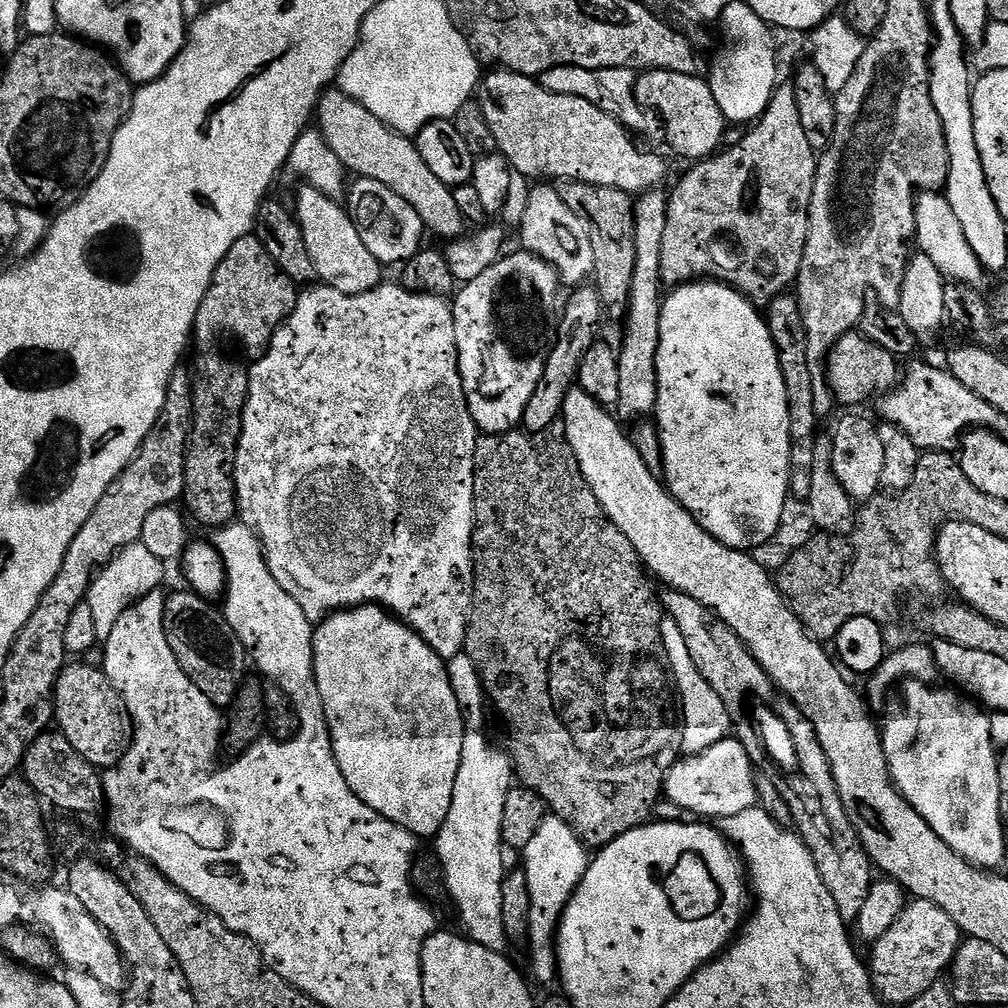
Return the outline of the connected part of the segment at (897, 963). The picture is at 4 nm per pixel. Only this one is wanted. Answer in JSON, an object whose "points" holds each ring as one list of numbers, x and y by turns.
{"points":[[913,899,900,913,899,918,894,922,894,926,890,926,890,930,886,930,886,934,882,934,882,938,877,940,871,949,871,952,873,952,872,964,870,960,870,981,872,987,876,990,876,995,885,1005,900,1004,900,1006,907,1006,911,1000,926,994,926,990,930,990,930,986,938,983,943,977,940,976,943,972,945,975,949,971,961,943,960,927,956,925,954,918,950,918,950,914,946,914,946,910,934,906,934,902,929,900]]}

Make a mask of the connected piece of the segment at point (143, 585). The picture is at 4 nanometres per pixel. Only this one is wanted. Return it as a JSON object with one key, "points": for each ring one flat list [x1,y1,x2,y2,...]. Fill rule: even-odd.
{"points":[[142,543,131,544,113,558,106,567,96,573,90,590,87,604,94,617,94,630,97,641,103,642,110,638,110,630,114,630,114,622,122,618,122,614,132,604,137,604,146,594,157,591,164,580,165,561,154,558,150,550]]}

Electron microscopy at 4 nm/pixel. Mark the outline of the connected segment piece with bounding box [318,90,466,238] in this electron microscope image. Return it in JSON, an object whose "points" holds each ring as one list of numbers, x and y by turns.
{"points":[[329,90,320,98,318,105,318,130,324,136,324,141,338,154,345,169,349,173,365,180,382,182,386,190,394,190,402,202,410,202,414,210,422,218,425,229,436,236,460,238,465,235,466,221,458,210,458,202,454,202,454,194,448,185,438,179,422,162,422,154,418,154,415,143,401,132,395,132,386,126,366,106,354,102,339,90]]}

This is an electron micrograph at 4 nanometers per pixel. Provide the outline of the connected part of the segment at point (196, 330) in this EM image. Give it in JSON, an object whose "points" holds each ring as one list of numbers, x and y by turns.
{"points":[[249,234,238,238,238,242,230,246,218,270,214,270,206,298,202,298,200,303,191,334,194,348,196,344,194,376,198,383,194,388,196,410,192,414,192,439,182,504,189,513,192,511,196,515,198,523,209,524,209,529,223,528,238,516,236,447,240,445,244,407,248,401,248,368,227,360,220,343,227,336,233,336,248,348,267,349,272,335,294,310,297,295,297,285,286,278,260,239,255,234]]}

